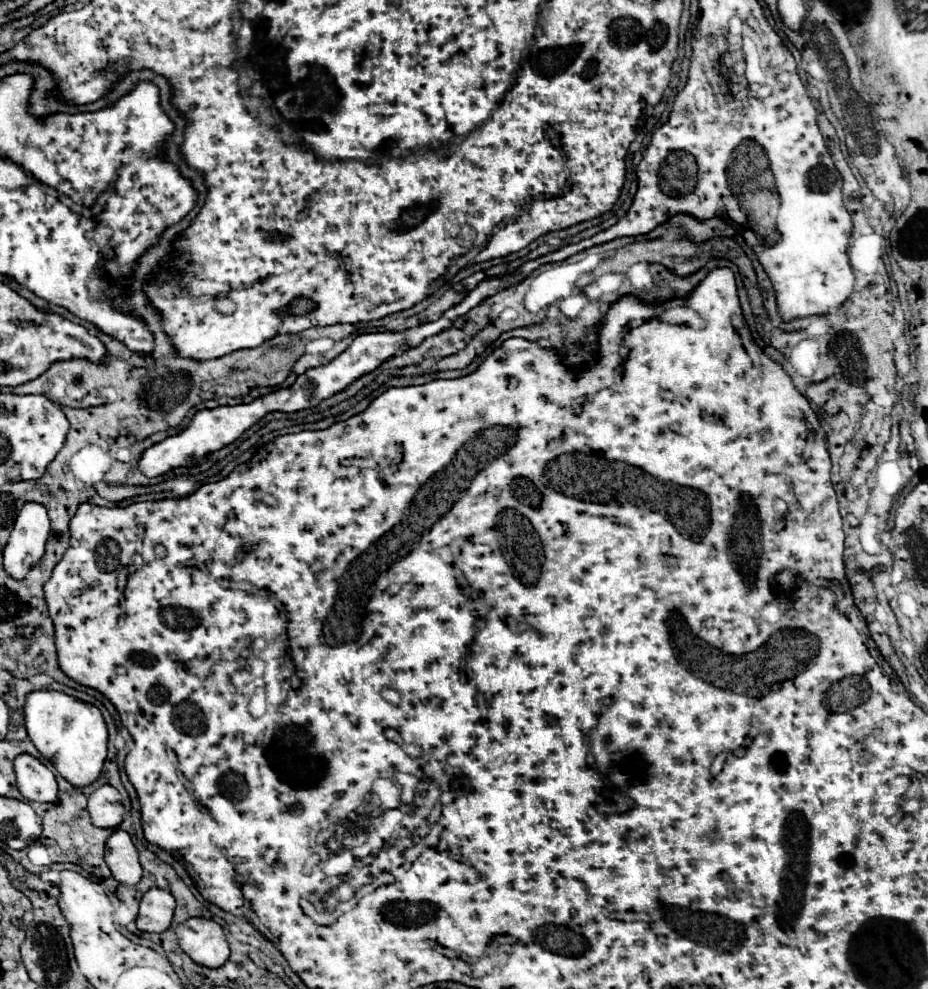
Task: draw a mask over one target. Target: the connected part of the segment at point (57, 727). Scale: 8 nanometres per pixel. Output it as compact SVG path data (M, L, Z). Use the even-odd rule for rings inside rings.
M32 691L24 703L24 723L34 747L48 761L56 763L58 773L74 787L86 787L100 777L106 759L106 723L98 707L78 701L60 691Z

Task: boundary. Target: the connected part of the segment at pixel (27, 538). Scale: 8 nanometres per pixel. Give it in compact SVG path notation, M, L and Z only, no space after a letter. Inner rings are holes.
M26 503L4 547L4 569L10 577L24 579L30 567L40 561L48 533L50 519L46 507L40 503Z

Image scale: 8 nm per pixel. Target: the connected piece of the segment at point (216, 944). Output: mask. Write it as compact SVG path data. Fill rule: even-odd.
M194 917L176 927L176 937L186 955L202 967L218 969L228 961L228 943L224 929L204 917Z

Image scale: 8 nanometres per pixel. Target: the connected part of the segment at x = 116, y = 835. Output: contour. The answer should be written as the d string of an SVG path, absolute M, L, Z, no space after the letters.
M116 829L106 843L106 863L114 879L124 885L136 885L142 877L138 851L130 835L122 829Z

